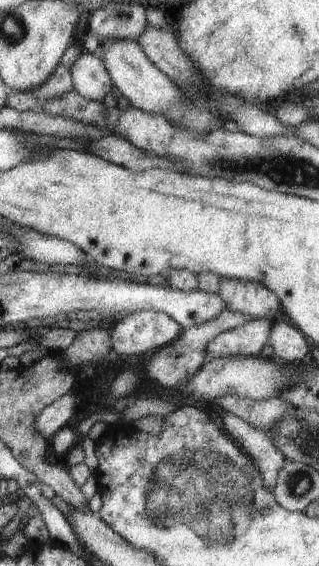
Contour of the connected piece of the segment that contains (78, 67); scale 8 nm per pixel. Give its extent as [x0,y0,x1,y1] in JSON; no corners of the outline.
[69,49,114,101]

